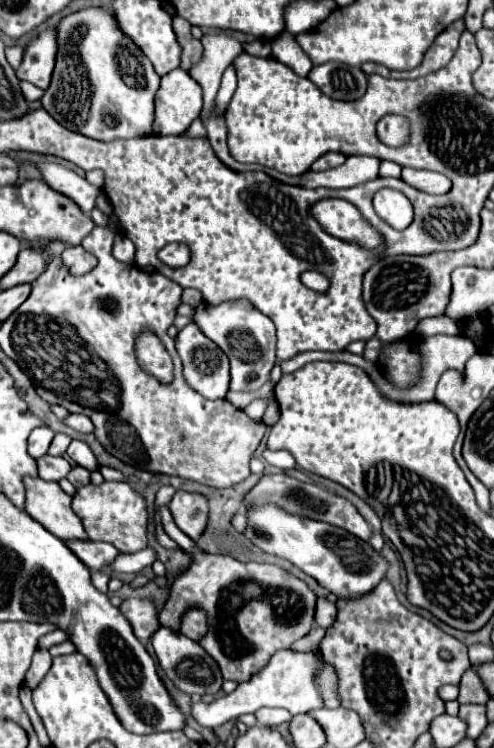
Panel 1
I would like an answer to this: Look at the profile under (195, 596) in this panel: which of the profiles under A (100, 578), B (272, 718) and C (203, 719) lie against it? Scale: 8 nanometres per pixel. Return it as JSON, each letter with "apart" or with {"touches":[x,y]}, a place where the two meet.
{"A":"apart","B":"apart","C":{"touches":[264,665]}}

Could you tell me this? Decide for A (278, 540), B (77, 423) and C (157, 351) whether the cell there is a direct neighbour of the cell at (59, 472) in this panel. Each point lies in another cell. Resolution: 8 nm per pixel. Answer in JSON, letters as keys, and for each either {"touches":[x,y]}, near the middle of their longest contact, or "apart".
{"A":"apart","B":"apart","C":"apart"}

